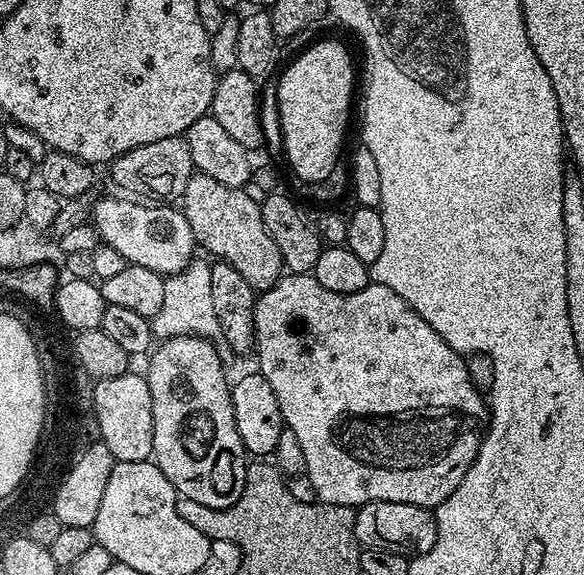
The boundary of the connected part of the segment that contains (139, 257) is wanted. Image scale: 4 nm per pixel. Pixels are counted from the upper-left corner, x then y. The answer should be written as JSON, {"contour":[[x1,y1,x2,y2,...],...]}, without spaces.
{"contour":[[105,197,98,198,97,202,93,207,93,212,91,214,91,225,97,230,97,238,102,243,111,245,111,249,119,249,119,253,123,253,126,264,132,265,134,267,142,267,143,269,151,269,155,273,159,273,163,276,171,276,185,269,194,258,193,251,195,252,195,244,193,242,193,234,191,233,191,225,187,225,187,217,185,212,178,209,173,205,153,205,157,207,144,207,144,202,138,201,133,197,121,197,125,199,105,199]]}

